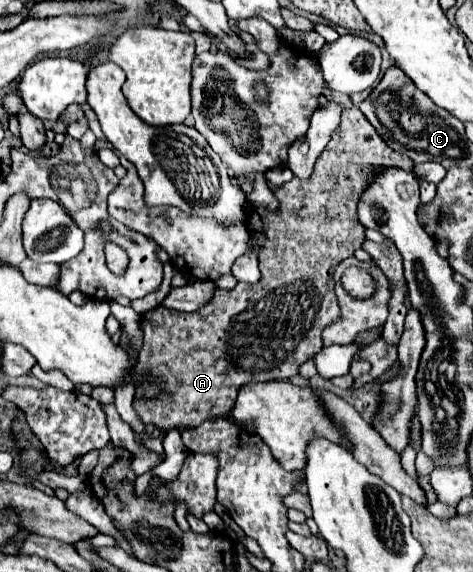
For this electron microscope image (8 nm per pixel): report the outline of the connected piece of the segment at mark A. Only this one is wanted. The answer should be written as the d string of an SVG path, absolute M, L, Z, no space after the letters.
M357 108L343 110L341 124L335 134L331 134L331 140L317 158L311 178L295 178L275 190L279 212L271 214L261 206L253 206L249 214L247 230L255 242L253 250L259 256L259 268L265 270L261 280L257 284L237 284L233 290L215 290L213 298L195 312L173 312L157 306L141 314L143 346L137 358L137 368L147 368L161 380L165 378L167 386L167 396L161 396L159 400L135 400L135 412L145 426L153 424L167 434L173 428L179 432L191 430L211 418L229 418L239 388L257 382L255 374L261 372L253 366L249 368L249 364L265 364L267 382L297 376L299 366L323 348L323 328L339 318L331 272L341 260L353 256L353 252L365 242L365 226L357 220L357 202L363 186L367 186L369 176L387 166L407 172L413 170L413 162L407 156L387 148L383 138Z

